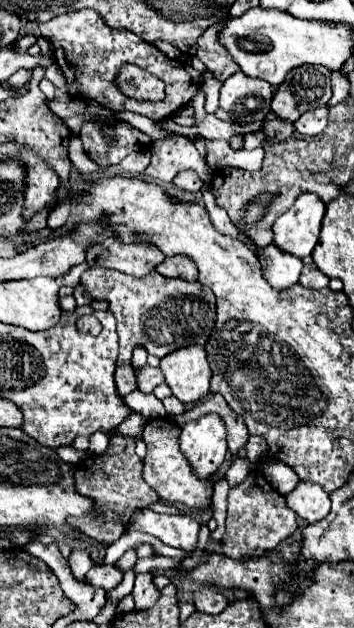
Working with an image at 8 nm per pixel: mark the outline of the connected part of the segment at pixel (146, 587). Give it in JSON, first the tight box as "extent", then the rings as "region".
{"extent":[132,573,160,609],"region":[[[150,573],[136,575],[136,583],[134,583],[132,595],[134,595],[136,609],[150,609],[156,603],[156,599],[160,597],[160,591],[154,587]]]}

